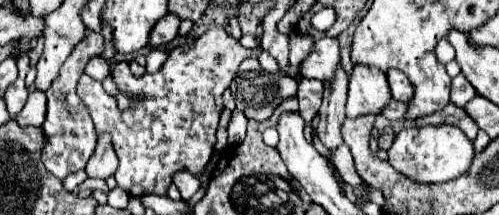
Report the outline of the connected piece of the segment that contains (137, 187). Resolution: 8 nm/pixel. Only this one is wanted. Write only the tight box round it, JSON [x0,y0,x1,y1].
[78,23,263,197]

